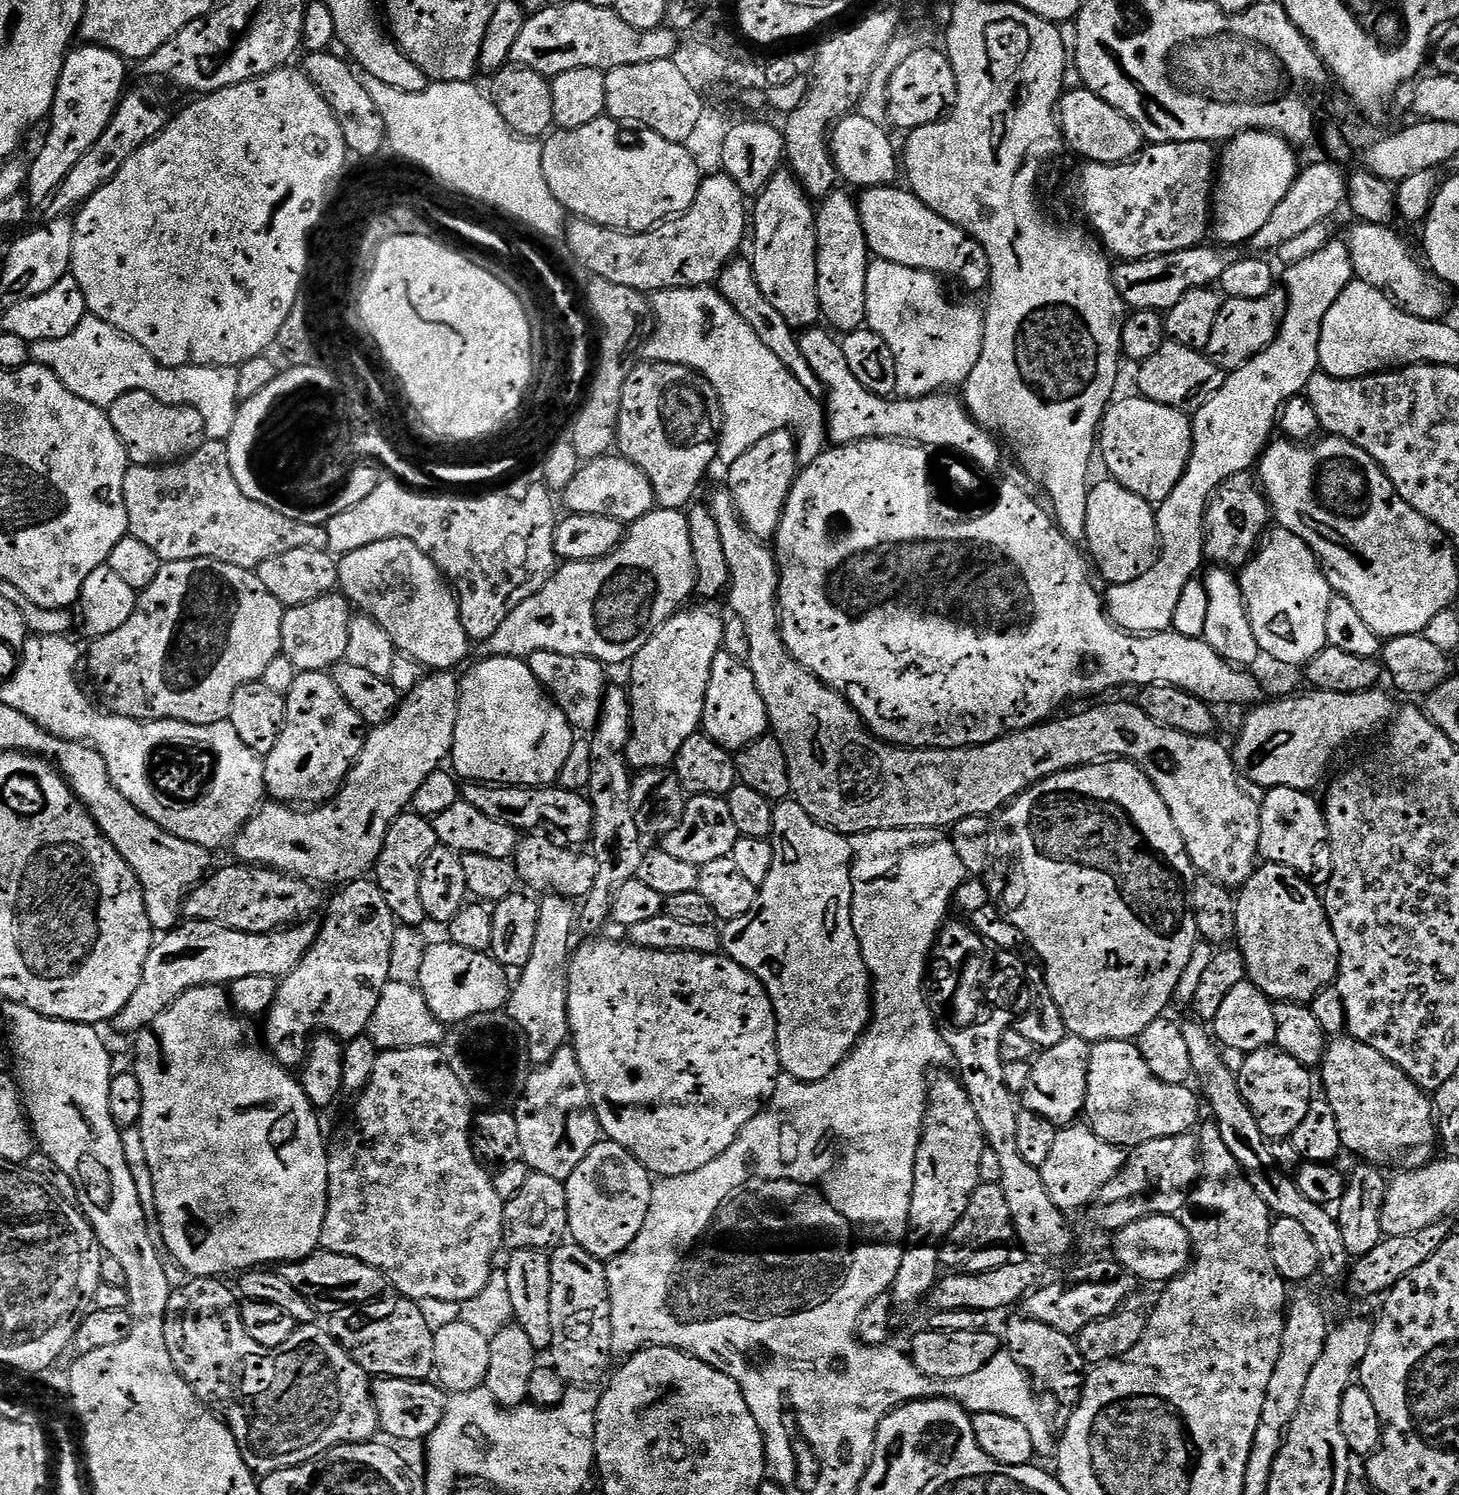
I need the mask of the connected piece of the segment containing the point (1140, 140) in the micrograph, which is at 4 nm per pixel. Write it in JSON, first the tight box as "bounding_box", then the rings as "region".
{"bounding_box":[1058,86,1146,164],"region":[[[1076,86],[1073,92],[1071,89],[1061,96],[1058,119],[1065,145],[1093,164],[1124,164],[1128,160],[1135,160],[1146,144],[1140,127],[1130,122],[1126,114],[1114,110],[1110,102],[1102,102],[1098,94],[1083,86]]]}

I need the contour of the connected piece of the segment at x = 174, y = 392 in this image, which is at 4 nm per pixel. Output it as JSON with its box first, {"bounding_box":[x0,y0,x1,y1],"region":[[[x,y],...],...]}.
{"bounding_box":[30,315,242,441],"region":[[[87,315],[61,340],[38,340],[31,345],[30,356],[35,363],[57,376],[78,398],[86,398],[94,406],[111,408],[122,394],[145,392],[154,394],[167,404],[186,404],[198,410],[204,419],[204,434],[210,440],[227,441],[234,430],[236,411],[242,403],[242,372],[234,368],[167,368],[155,360],[138,342],[123,336],[117,328],[102,322],[102,318]]]}

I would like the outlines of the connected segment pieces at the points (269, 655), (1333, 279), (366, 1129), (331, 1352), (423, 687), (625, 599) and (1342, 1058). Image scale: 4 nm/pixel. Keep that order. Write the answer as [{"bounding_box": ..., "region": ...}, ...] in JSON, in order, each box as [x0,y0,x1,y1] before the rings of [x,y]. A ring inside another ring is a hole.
[{"bounding_box":[86,558,285,724],"region":[[[198,558],[197,560],[183,560],[182,562],[170,562],[169,564],[161,563],[158,570],[158,578],[150,582],[137,595],[136,609],[130,618],[126,618],[123,626],[118,626],[111,634],[97,636],[91,641],[88,652],[86,648],[86,668],[92,675],[92,680],[96,683],[96,688],[100,691],[100,696],[104,699],[103,707],[111,715],[121,716],[122,718],[134,718],[135,720],[177,720],[187,724],[213,724],[228,719],[230,702],[234,694],[247,684],[257,683],[265,674],[266,666],[274,662],[276,656],[281,655],[280,647],[282,646],[282,618],[285,614],[285,607],[262,586],[262,582],[256,577],[255,571],[250,568],[239,568],[230,566],[226,562],[217,560],[207,560]]]},{"bounding_box":[1106,238,1354,634],"region":[[[1333,238],[1326,246],[1322,246],[1322,250],[1310,254],[1310,258],[1302,258],[1302,262],[1287,265],[1283,271],[1282,288],[1288,293],[1288,309],[1274,342],[1270,342],[1270,346],[1266,346],[1262,354],[1250,358],[1250,362],[1246,362],[1238,370],[1227,373],[1222,390],[1218,390],[1218,394],[1214,394],[1214,398],[1210,398],[1210,402],[1206,402],[1206,406],[1202,406],[1191,417],[1190,462],[1182,478],[1178,478],[1178,486],[1170,490],[1170,498],[1163,500],[1155,509],[1156,534],[1162,547],[1159,549],[1154,566],[1150,566],[1150,570],[1146,570],[1146,574],[1142,574],[1142,578],[1134,582],[1114,584],[1107,589],[1109,591],[1108,600],[1106,596],[1108,619],[1129,634],[1151,634],[1167,632],[1171,629],[1174,606],[1178,606],[1178,598],[1186,587],[1186,582],[1197,579],[1198,573],[1206,564],[1204,515],[1208,509],[1209,498],[1214,494],[1214,490],[1218,490],[1218,486],[1222,486],[1222,482],[1226,482],[1226,478],[1234,478],[1234,474],[1252,472],[1259,465],[1261,456],[1264,455],[1269,444],[1273,443],[1272,431],[1274,433],[1277,431],[1280,412],[1285,402],[1301,395],[1307,389],[1310,378],[1314,378],[1314,374],[1321,371],[1319,338],[1322,335],[1323,319],[1326,312],[1333,306],[1335,299],[1354,280],[1350,250],[1343,239]]]},{"bounding_box":[320,1046,506,1306],"region":[[[418,1046],[417,1048],[407,1048],[406,1050],[390,1050],[389,1052],[381,1051],[374,1062],[374,1074],[370,1074],[368,1085],[364,1087],[363,1092],[355,1097],[356,1109],[352,1112],[352,1125],[337,1138],[336,1141],[331,1141],[328,1150],[328,1209],[326,1210],[326,1218],[322,1226],[322,1234],[320,1235],[320,1248],[325,1252],[333,1252],[334,1254],[346,1254],[350,1258],[358,1258],[362,1262],[366,1262],[370,1266],[374,1266],[378,1271],[383,1272],[384,1277],[392,1284],[393,1289],[401,1297],[414,1300],[417,1302],[425,1302],[424,1300],[441,1300],[444,1304],[454,1304],[454,1306],[461,1306],[466,1303],[468,1299],[474,1298],[476,1295],[482,1293],[486,1288],[486,1284],[491,1278],[494,1271],[494,1264],[492,1259],[499,1254],[500,1248],[504,1244],[504,1205],[506,1203],[505,1197],[500,1197],[500,1192],[496,1189],[496,1184],[491,1180],[489,1169],[485,1168],[476,1155],[472,1153],[472,1125],[474,1123],[474,1103],[471,1097],[468,1096],[467,1088],[459,1081],[458,1076],[448,1064],[448,1060],[443,1051],[439,1047],[431,1048],[430,1046]]]},{"bounding_box":[164,1278,380,1477],"region":[[[200,1278],[193,1284],[189,1283],[173,1291],[164,1315],[166,1350],[170,1350],[170,1358],[178,1370],[178,1374],[182,1374],[182,1378],[194,1390],[196,1397],[205,1406],[211,1408],[234,1434],[248,1469],[254,1474],[265,1477],[272,1472],[310,1462],[314,1458],[318,1458],[323,1452],[329,1452],[331,1448],[337,1448],[340,1444],[369,1443],[375,1437],[372,1435],[377,1435],[380,1432],[380,1419],[372,1401],[372,1380],[368,1373],[362,1370],[362,1366],[358,1366],[358,1362],[354,1362],[346,1349],[328,1333],[327,1327],[321,1326],[319,1323],[305,1324],[297,1327],[295,1334],[286,1338],[286,1342],[282,1342],[282,1346],[277,1348],[258,1346],[258,1342],[254,1342],[254,1338],[250,1338],[250,1334],[246,1334],[246,1326],[242,1326],[241,1301],[238,1299],[237,1293],[233,1289],[232,1293],[224,1283],[225,1281],[220,1278]]]},{"bounding_box":[234,670,460,886],"region":[[[440,670],[435,674],[428,674],[423,677],[420,683],[416,684],[411,692],[407,693],[400,701],[400,707],[396,709],[390,719],[384,724],[377,724],[367,733],[364,741],[364,749],[356,764],[352,768],[352,773],[348,775],[348,779],[336,799],[319,806],[313,807],[311,810],[301,810],[296,806],[289,806],[279,802],[268,802],[261,807],[260,811],[248,821],[248,825],[240,831],[234,841],[234,849],[236,848],[235,859],[241,864],[251,864],[262,868],[274,868],[277,872],[287,872],[289,876],[299,876],[300,879],[309,882],[315,882],[317,885],[336,884],[335,886],[343,886],[350,884],[354,880],[367,877],[369,873],[376,867],[376,859],[382,850],[382,846],[386,842],[386,834],[390,830],[393,822],[401,816],[402,813],[411,805],[414,794],[418,790],[418,786],[422,786],[422,782],[426,782],[426,778],[430,778],[430,774],[434,774],[441,767],[440,764],[449,759],[452,755],[452,743],[454,742],[454,730],[456,729],[456,719],[458,718],[458,706],[460,705],[460,680],[457,679],[451,671]]]},{"bounding_box":[483,507,696,666],"region":[[[655,507],[642,518],[638,518],[632,523],[627,531],[625,531],[624,539],[620,541],[620,546],[615,548],[610,554],[606,554],[597,560],[574,560],[561,563],[556,571],[553,572],[551,578],[546,582],[546,586],[542,586],[542,590],[538,594],[534,594],[534,598],[526,598],[526,602],[522,602],[522,606],[518,606],[518,610],[514,610],[514,614],[507,616],[506,622],[502,622],[502,626],[498,626],[498,630],[494,630],[494,634],[490,634],[490,638],[483,641],[483,655],[485,657],[512,656],[516,660],[527,660],[528,657],[538,654],[542,650],[550,650],[558,654],[594,658],[605,666],[611,666],[611,664],[627,665],[636,657],[638,650],[642,650],[642,646],[646,646],[646,642],[650,642],[652,635],[656,633],[677,610],[683,609],[685,605],[691,601],[688,599],[693,599],[695,590],[696,571],[694,570],[694,554],[690,550],[690,526],[688,525],[688,517],[683,511],[667,512],[665,508]]]},{"bounding_box":[1322,1034,1438,1170],"region":[[[1347,1034],[1341,1036],[1341,1040],[1333,1039],[1329,1043],[1324,1054],[1322,1071],[1324,1084],[1328,1087],[1326,1099],[1330,1106],[1334,1106],[1334,1114],[1338,1114],[1338,1130],[1342,1134],[1344,1148],[1361,1156],[1364,1159],[1361,1161],[1372,1166],[1397,1164],[1397,1169],[1411,1170],[1432,1163],[1438,1152],[1438,1120],[1434,1115],[1434,1104],[1429,1093],[1419,1088],[1402,1069],[1394,1066],[1394,1062],[1382,1058],[1378,1050],[1353,1040]],[[1415,1140],[1421,1140],[1420,1148],[1424,1152],[1412,1152],[1412,1143]]]}]

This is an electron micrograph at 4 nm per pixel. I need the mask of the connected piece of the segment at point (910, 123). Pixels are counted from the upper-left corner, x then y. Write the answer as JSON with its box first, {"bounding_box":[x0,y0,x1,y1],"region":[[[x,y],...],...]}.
{"bounding_box":[889,46,958,130],"region":[[[923,46],[904,59],[889,80],[889,121],[903,130],[921,128],[927,124],[939,124],[952,113],[958,98],[958,78],[954,78],[954,66],[947,51]]]}

